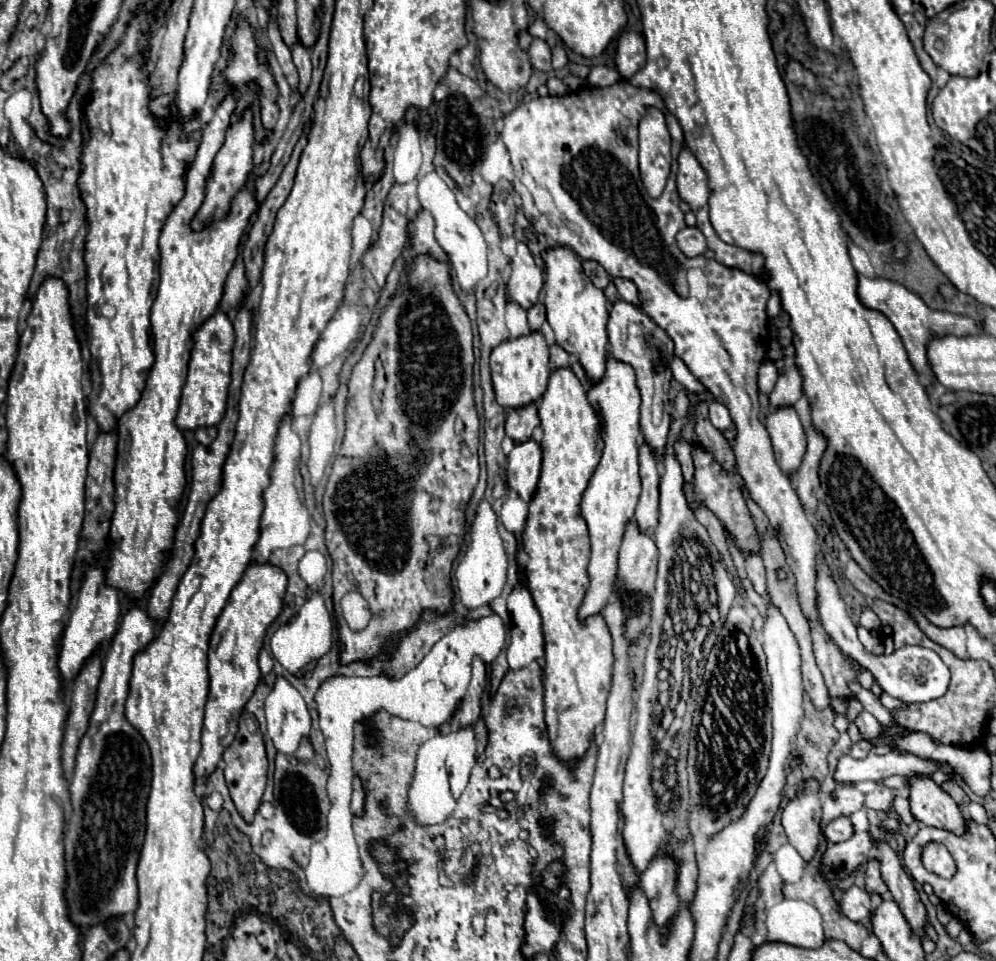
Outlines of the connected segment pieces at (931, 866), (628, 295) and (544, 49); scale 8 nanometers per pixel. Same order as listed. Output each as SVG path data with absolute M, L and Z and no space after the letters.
M927 842L927 844L923 846L921 862L923 862L923 866L925 866L929 872L933 872L933 874L937 874L937 876L941 876L941 878L949 878L949 876L953 876L953 874L957 872L953 856L951 856L949 850L947 850L943 844L939 844L939 842Z
M613 278L613 284L619 292L619 296L629 302L629 304L635 304L639 306L639 296L637 296L637 286L631 282L631 280L625 280L625 278Z
M533 38L527 54L529 54L529 60L531 60L533 68L551 74L551 50L549 50L549 46L547 46L545 40Z

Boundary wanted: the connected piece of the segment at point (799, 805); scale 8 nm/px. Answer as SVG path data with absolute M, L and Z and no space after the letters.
M807 778L799 796L791 798L783 810L781 822L789 844L803 856L803 860L811 860L821 836L821 800L819 800L821 784L815 778Z

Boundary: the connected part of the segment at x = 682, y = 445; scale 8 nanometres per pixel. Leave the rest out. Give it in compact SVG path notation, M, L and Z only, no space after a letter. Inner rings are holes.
M677 438L677 444L673 444L673 450L675 450L675 456L683 468L683 478L689 482L693 478L693 458L691 458L691 444L685 440L685 438Z

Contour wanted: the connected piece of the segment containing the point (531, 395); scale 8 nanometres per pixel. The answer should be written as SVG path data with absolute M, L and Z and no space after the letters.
M539 330L527 336L505 340L491 352L491 376L495 396L497 402L505 408L519 408L529 402L537 402L547 388L549 374L549 346Z

